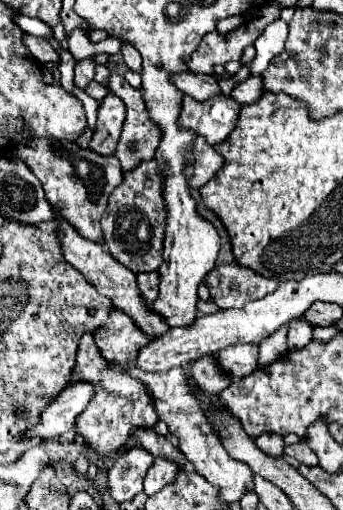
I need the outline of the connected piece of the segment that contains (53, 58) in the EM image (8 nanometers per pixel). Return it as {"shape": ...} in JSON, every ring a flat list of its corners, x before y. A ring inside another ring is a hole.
{"shape":[[24,34,24,36,22,36,22,42,24,42,24,46,30,50,30,54,32,54,38,62,42,62,42,64,48,64,48,62,58,64,58,52,50,46,48,40,36,38,36,36,32,36,32,34]]}

